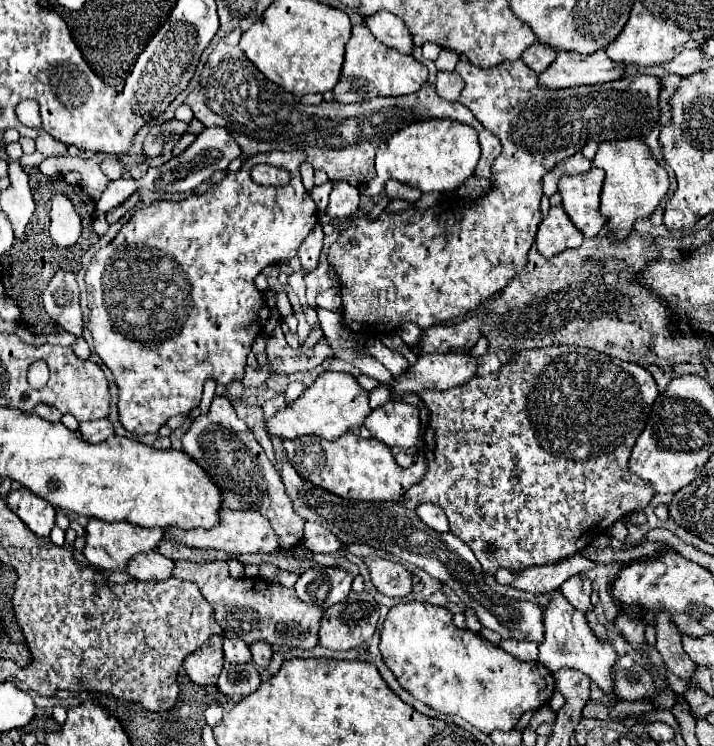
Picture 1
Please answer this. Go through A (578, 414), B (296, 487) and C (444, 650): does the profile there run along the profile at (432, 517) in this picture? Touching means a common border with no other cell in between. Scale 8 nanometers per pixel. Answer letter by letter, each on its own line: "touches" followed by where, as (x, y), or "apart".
A: touches (439, 507)
B: touches (428, 526)
C: apart

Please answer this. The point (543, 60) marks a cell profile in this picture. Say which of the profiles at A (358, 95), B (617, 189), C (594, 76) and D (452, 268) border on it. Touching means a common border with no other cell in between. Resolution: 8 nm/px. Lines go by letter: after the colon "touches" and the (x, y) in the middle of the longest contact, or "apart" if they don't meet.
A: apart
B: apart
C: touches (549, 64)
D: touches (528, 67)

